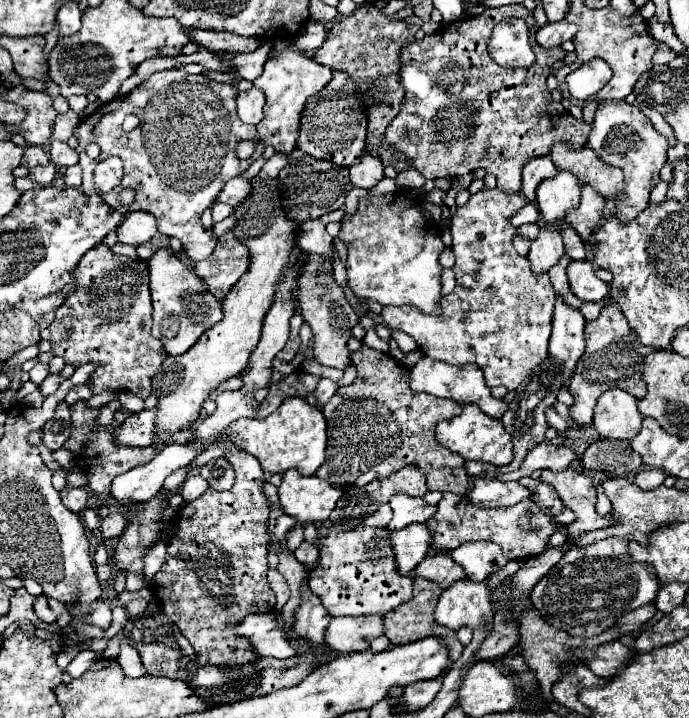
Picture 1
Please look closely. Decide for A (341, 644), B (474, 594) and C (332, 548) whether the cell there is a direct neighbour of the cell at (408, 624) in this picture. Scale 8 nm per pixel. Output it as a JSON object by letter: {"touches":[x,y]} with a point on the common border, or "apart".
{"A":{"touches":[383,625]},"B":{"touches":[435,618]},"C":{"touches":[406,601]}}

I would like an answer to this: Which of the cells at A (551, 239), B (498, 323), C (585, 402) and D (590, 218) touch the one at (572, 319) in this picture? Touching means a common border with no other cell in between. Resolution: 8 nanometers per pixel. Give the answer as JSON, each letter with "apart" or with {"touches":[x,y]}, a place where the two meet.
{"A":"apart","B":{"touches":[551,326]},"C":{"touches":[581,356]},"D":"apart"}

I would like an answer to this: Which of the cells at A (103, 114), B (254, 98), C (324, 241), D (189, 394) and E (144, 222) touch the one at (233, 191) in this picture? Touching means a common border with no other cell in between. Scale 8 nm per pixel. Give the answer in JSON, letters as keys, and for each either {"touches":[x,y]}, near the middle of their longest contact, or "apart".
{"A":{"touches":[225,184]},"B":"apart","C":"apart","D":{"touches":[246,197]},"E":"apart"}

